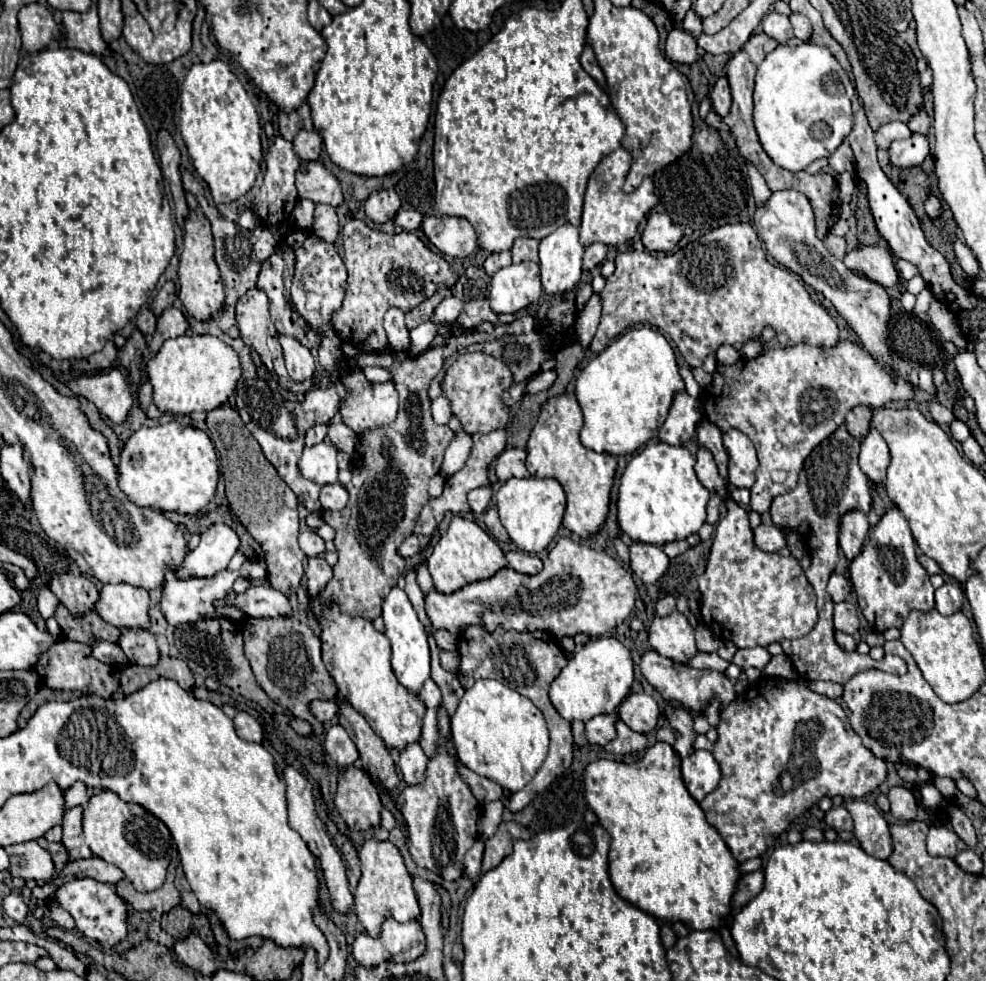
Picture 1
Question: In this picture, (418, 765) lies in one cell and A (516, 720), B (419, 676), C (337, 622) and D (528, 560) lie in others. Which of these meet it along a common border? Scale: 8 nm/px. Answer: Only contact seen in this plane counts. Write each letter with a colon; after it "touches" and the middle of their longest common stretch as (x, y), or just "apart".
A: apart
B: apart
C: touches (409, 744)
D: apart

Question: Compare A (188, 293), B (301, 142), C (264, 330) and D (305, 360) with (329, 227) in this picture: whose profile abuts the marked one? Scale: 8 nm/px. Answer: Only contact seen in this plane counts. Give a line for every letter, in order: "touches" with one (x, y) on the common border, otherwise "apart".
A: apart
B: apart
C: apart
D: apart

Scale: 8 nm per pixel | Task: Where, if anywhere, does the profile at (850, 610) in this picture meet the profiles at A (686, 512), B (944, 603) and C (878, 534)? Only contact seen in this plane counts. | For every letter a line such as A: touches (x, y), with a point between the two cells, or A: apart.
A: apart
B: apart
C: touches (857, 608)

